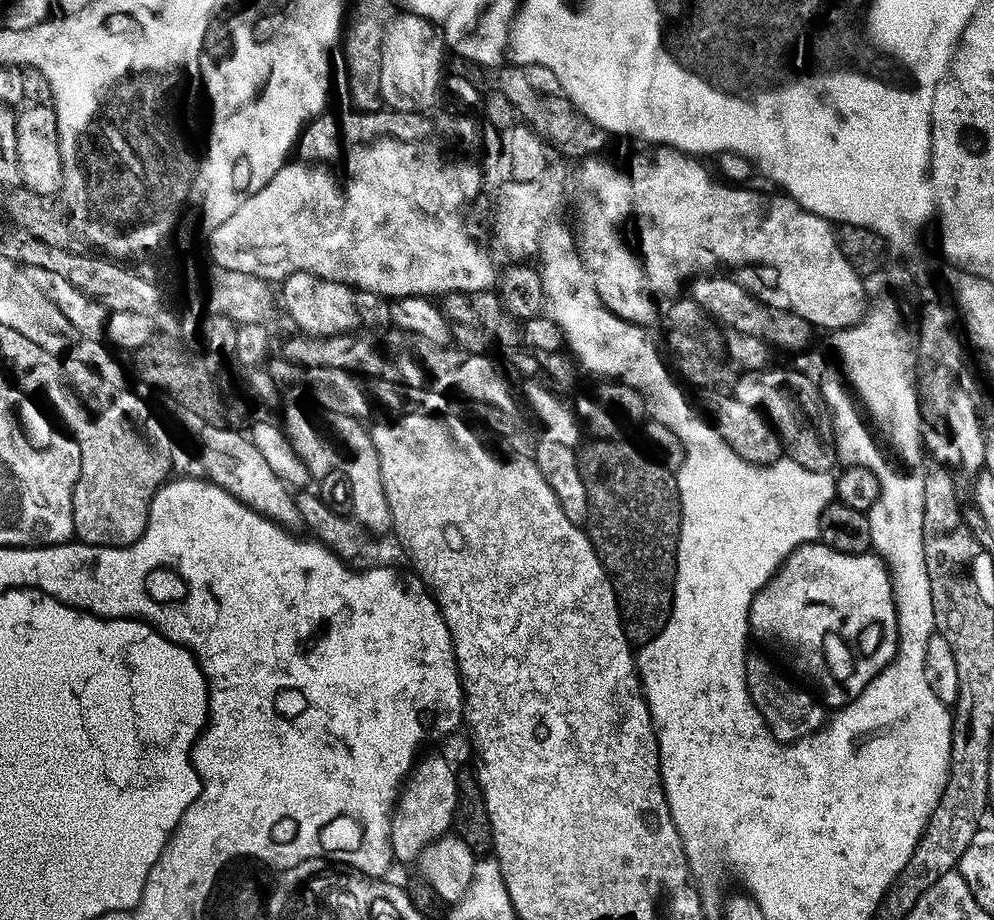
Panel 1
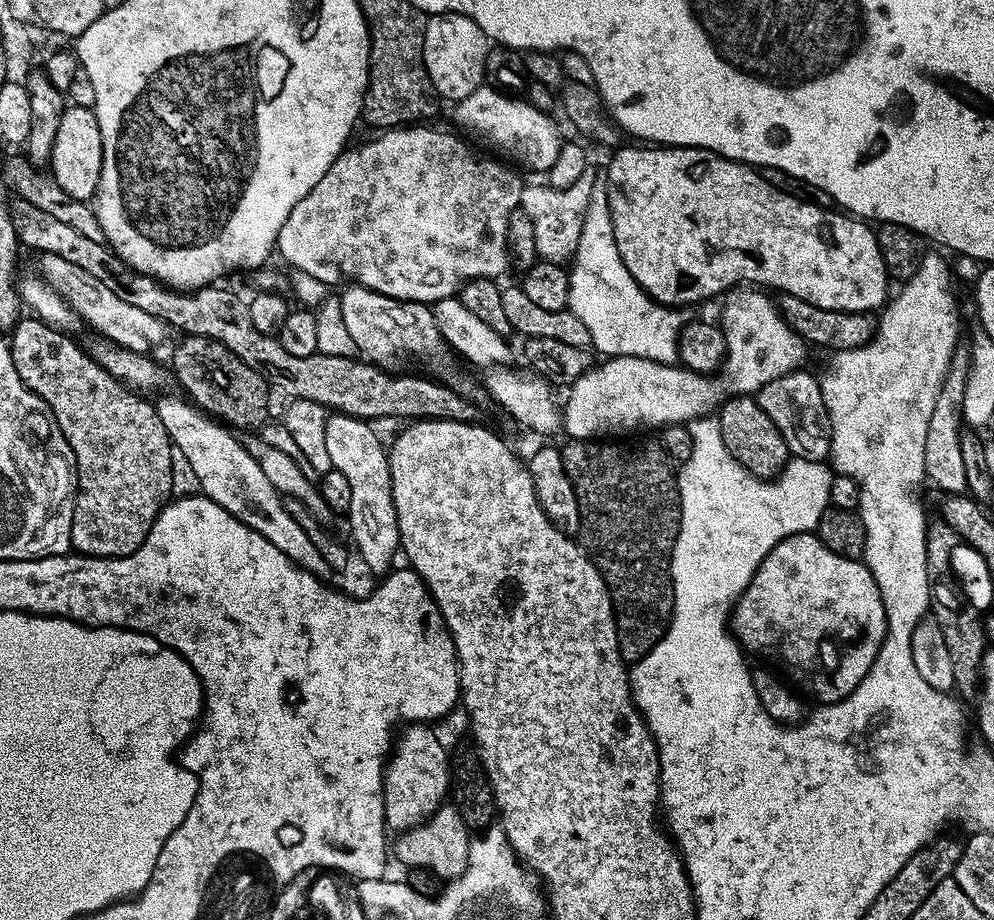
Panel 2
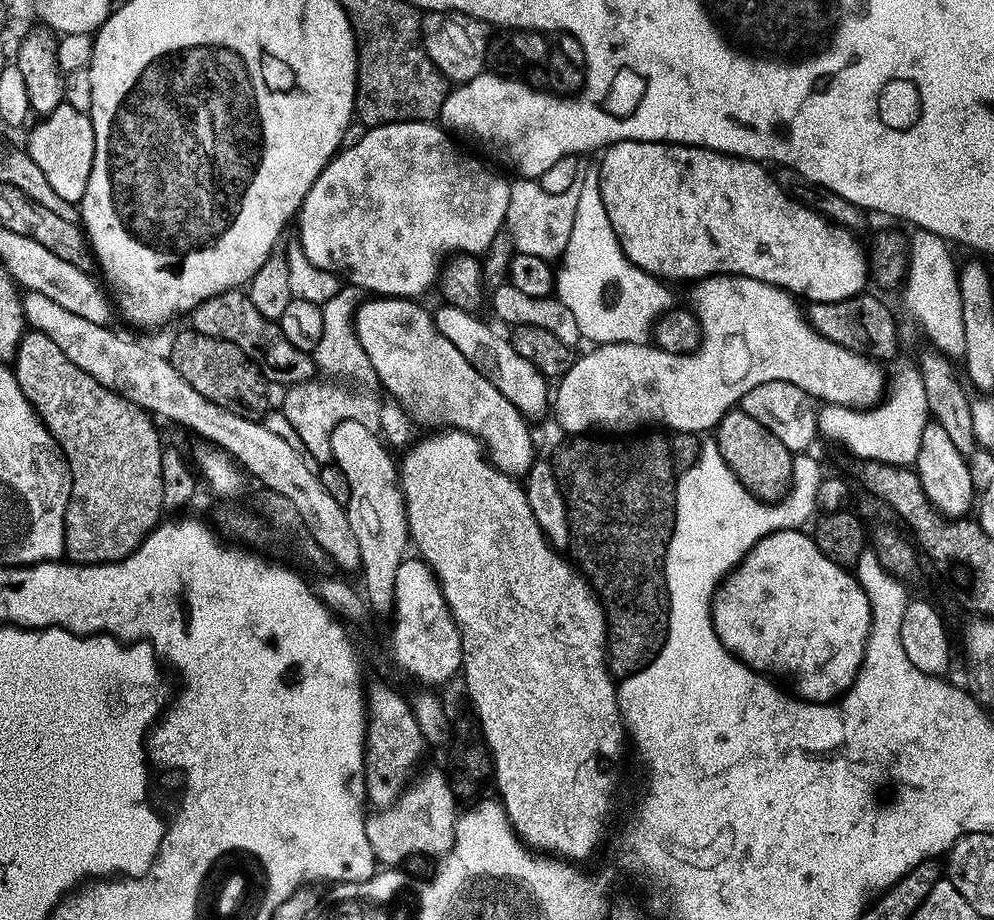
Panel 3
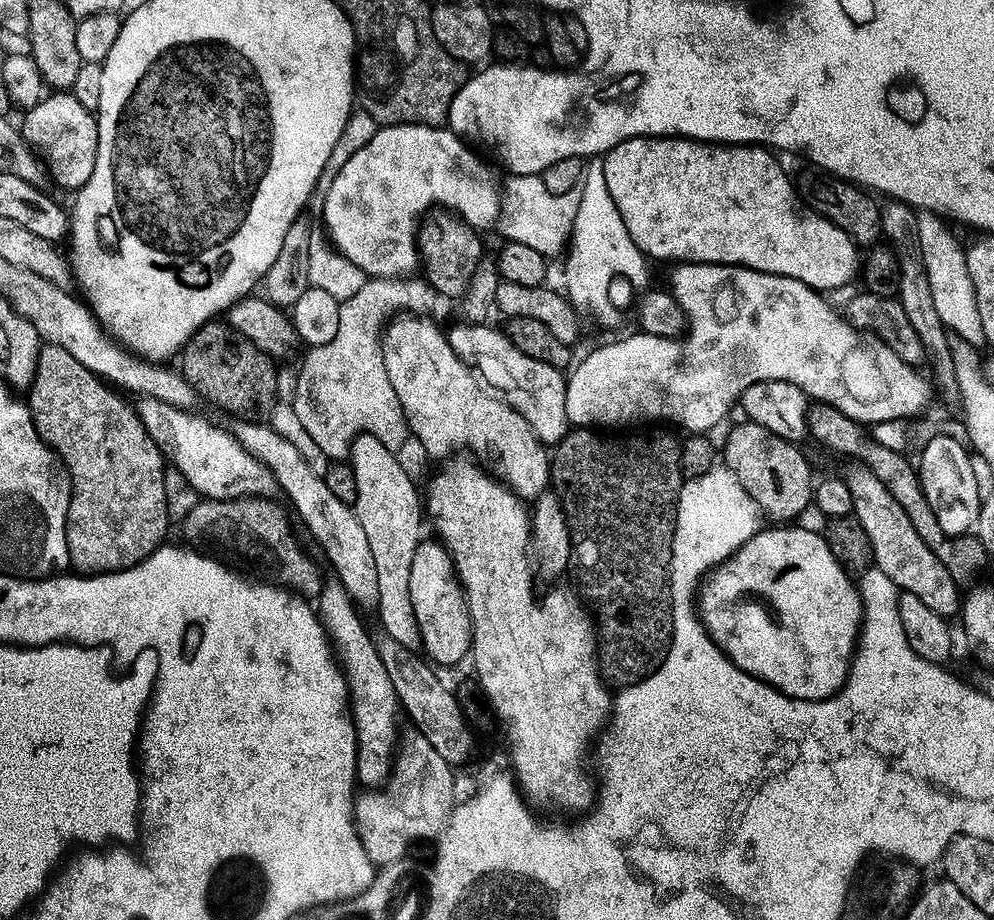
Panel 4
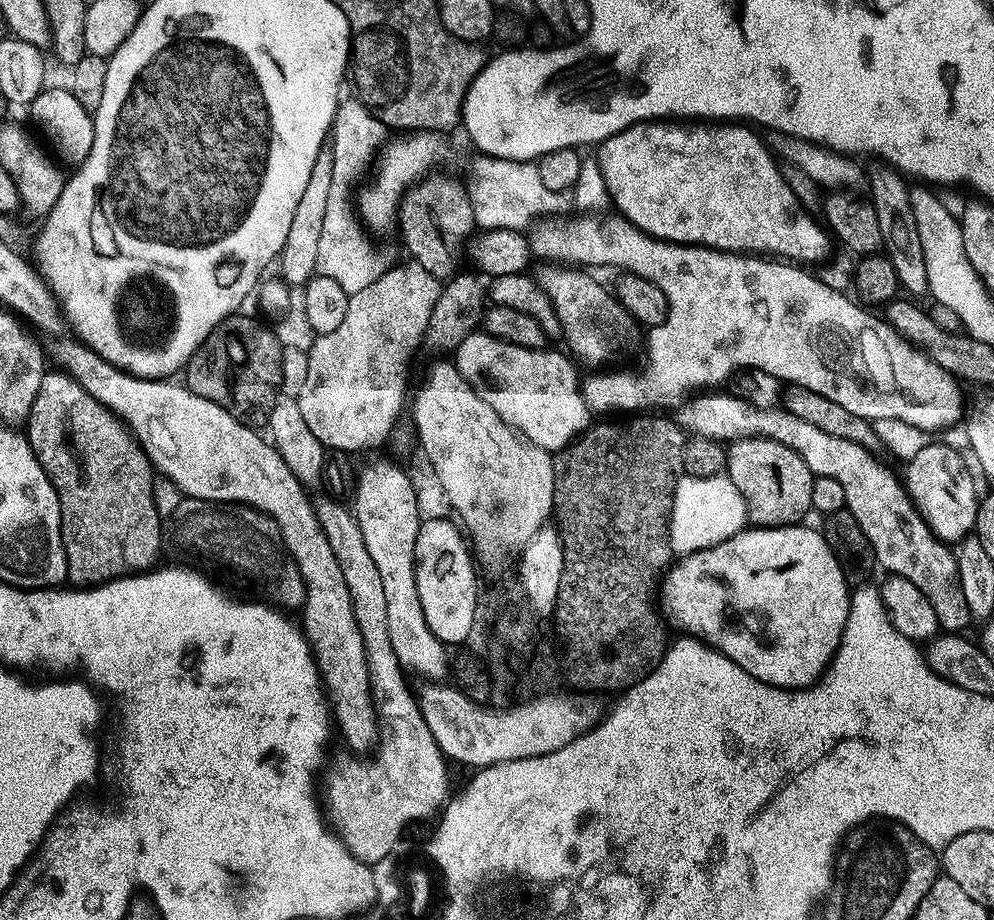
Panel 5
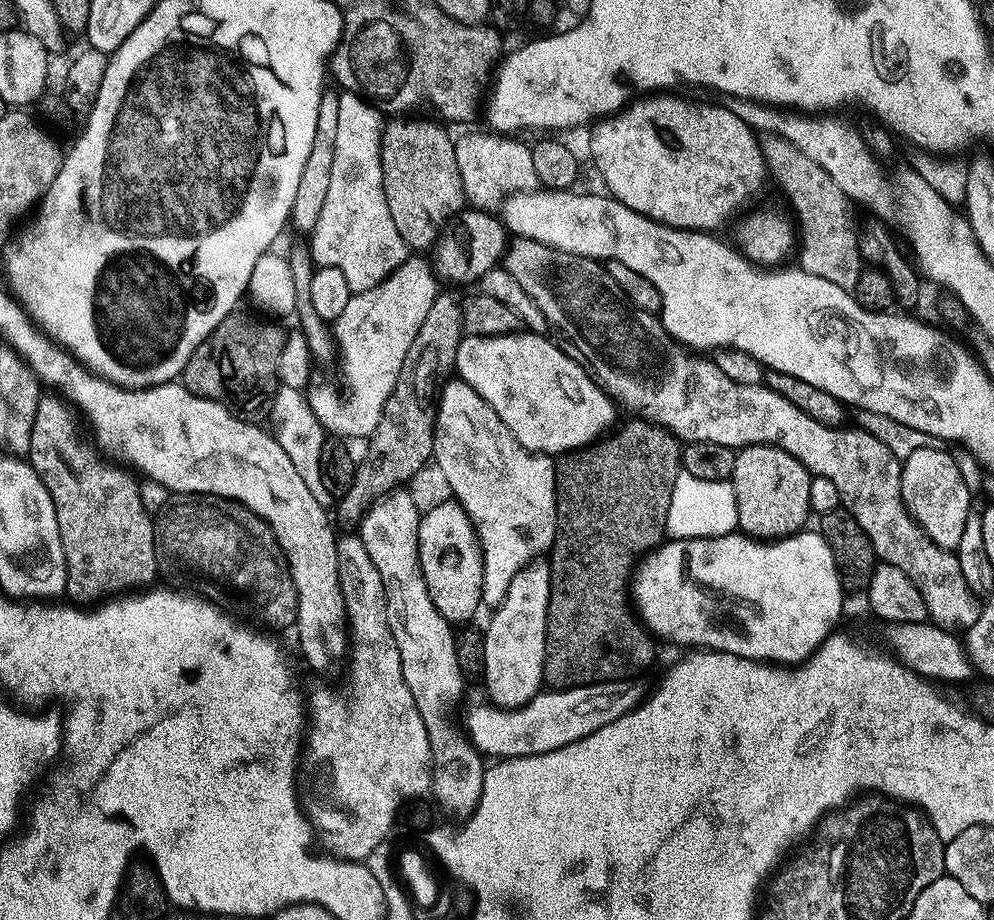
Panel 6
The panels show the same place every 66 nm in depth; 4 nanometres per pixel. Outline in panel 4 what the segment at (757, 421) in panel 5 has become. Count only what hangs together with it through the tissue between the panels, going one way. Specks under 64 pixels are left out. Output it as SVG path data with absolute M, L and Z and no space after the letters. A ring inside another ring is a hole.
M866 467L850 469L848 473L843 473L842 479L848 484L852 495L852 510L856 520L862 530L866 530L875 567L886 574L886 578L890 578L890 582L894 582L901 593L917 595L926 606L942 617L955 617L961 610L961 589L947 572L946 566L918 536L914 524L907 517L907 511Z

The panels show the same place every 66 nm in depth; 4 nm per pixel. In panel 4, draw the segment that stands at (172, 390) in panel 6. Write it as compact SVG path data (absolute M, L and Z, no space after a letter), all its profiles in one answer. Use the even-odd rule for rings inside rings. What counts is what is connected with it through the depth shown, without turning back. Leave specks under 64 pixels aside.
M144 398L139 401L138 415L146 426L150 438L160 448L165 461L184 475L184 480L209 500L236 500L240 496L265 498L277 491L276 480L271 470L257 457L252 456L239 444L227 427L219 428L196 412L175 408L164 401ZM332 578L324 584L320 589L318 603L320 624L332 645L340 671L344 673L344 682L348 686L350 715L352 725L356 727L356 779L361 785L364 784L365 789L375 790L387 781L398 748L398 703L395 690L378 656L373 635L368 634L356 617L357 607L339 580Z

